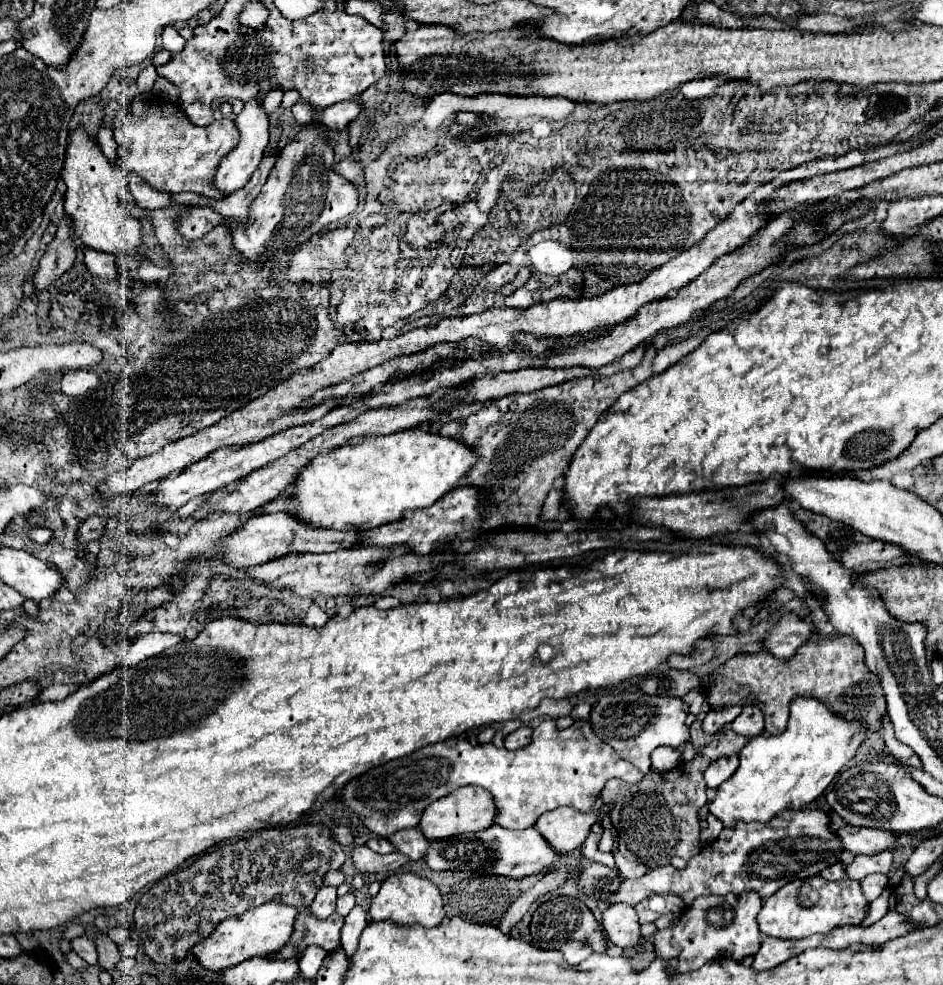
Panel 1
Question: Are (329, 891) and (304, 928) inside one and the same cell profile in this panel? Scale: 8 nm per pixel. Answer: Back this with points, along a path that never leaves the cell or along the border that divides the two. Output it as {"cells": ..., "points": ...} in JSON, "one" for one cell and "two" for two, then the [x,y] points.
{"cells":"two","points":[[307,909],[307,913],[310,913],[313,917],[319,918],[320,920],[325,920],[326,918],[329,918],[335,911]]}

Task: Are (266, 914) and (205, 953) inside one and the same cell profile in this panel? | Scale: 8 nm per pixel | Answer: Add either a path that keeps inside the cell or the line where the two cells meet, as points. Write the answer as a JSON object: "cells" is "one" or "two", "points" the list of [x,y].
{"cells":"one","points":[[209,952]]}

